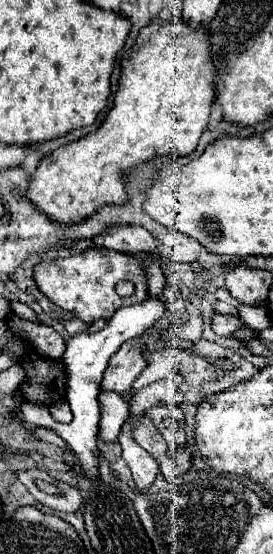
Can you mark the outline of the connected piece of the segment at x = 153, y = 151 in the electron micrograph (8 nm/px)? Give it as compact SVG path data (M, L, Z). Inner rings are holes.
M160 16L140 30L136 44L122 58L122 72L118 80L118 92L114 94L114 106L110 108L104 124L84 138L54 150L42 158L36 166L26 198L44 216L62 226L80 224L88 216L94 216L102 206L120 206L128 202L126 176L138 164L150 162L158 156L188 156L196 150L198 140L208 124L212 110L212 58L208 48L206 28L190 28L182 20Z

